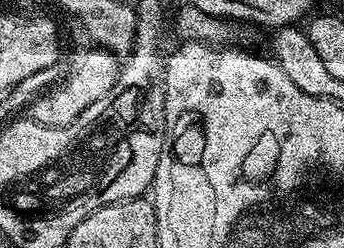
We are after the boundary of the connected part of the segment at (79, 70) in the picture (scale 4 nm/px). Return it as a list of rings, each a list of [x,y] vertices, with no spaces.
[[[95,45],[89,47],[87,51],[75,52],[71,56],[68,67],[69,72],[66,73],[64,79],[48,87],[31,102],[31,119],[51,127],[70,125],[70,121],[74,121],[79,115],[86,113],[86,109],[90,109],[90,105],[94,105],[94,101],[102,101],[102,97],[106,97],[111,91],[116,90],[118,86],[116,78],[121,78],[122,75],[121,60],[112,52]]]

